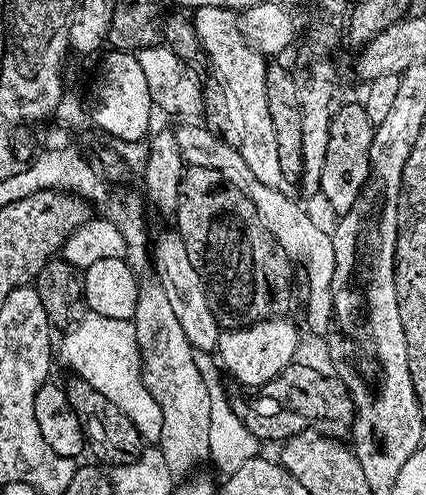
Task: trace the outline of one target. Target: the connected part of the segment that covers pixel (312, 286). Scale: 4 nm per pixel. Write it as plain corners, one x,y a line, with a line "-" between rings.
206,125
199,127
183,127
177,131
179,140
179,152
187,167
204,167
205,169
217,169
221,177
225,177
227,183
232,183
257,209
265,229
281,245
281,249
291,260
292,264
303,266
303,275
307,285
307,323
323,335
328,327
332,326
334,315
332,313
332,281
333,271
336,268
336,257
333,250
332,234
323,231
310,217
306,209
295,199
286,195
286,190
269,185
261,185
257,176
245,165
245,157
241,157
238,146
235,143
227,143
221,137
217,137

